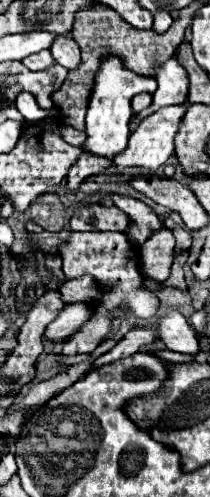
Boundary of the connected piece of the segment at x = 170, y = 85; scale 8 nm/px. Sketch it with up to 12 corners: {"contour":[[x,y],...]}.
{"contour":[[174,57],[154,67],[152,105],[132,115],[138,127],[158,107],[186,101],[188,75]]}

